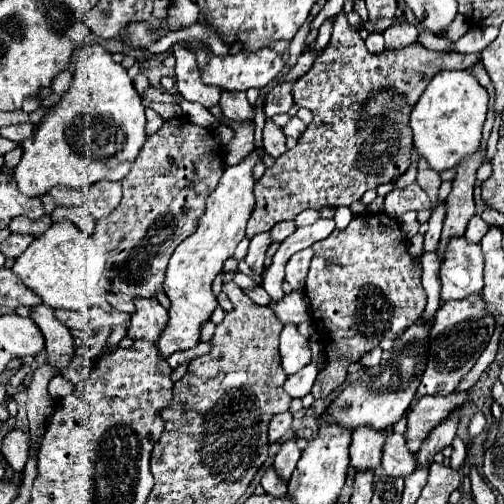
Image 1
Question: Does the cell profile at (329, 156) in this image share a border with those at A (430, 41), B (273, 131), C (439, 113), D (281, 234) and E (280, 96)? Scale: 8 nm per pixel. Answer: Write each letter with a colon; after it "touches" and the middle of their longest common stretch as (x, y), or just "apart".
A: touches (430, 49)
B: touches (281, 154)
C: touches (421, 95)
D: touches (279, 222)
E: touches (292, 91)

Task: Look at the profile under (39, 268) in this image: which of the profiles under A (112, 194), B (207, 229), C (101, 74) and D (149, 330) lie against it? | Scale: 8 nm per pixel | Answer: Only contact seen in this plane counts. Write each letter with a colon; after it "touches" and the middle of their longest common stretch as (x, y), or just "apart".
A: touches (118, 205)
B: touches (195, 228)
C: touches (135, 158)
D: touches (139, 297)

